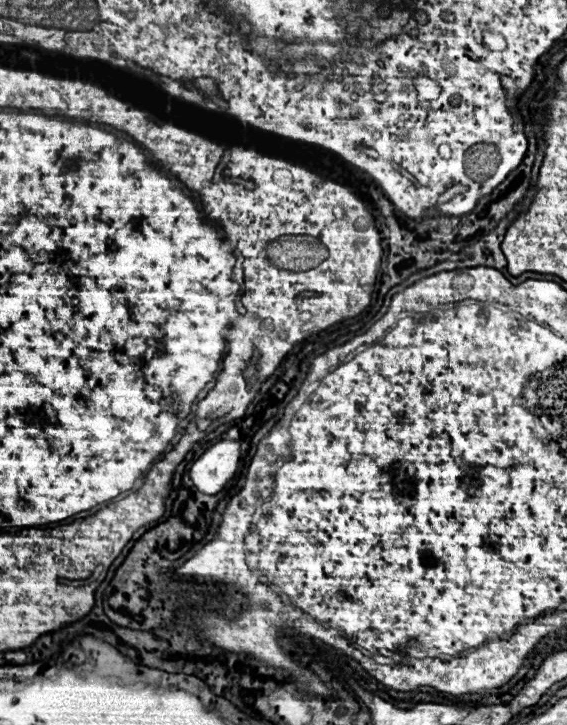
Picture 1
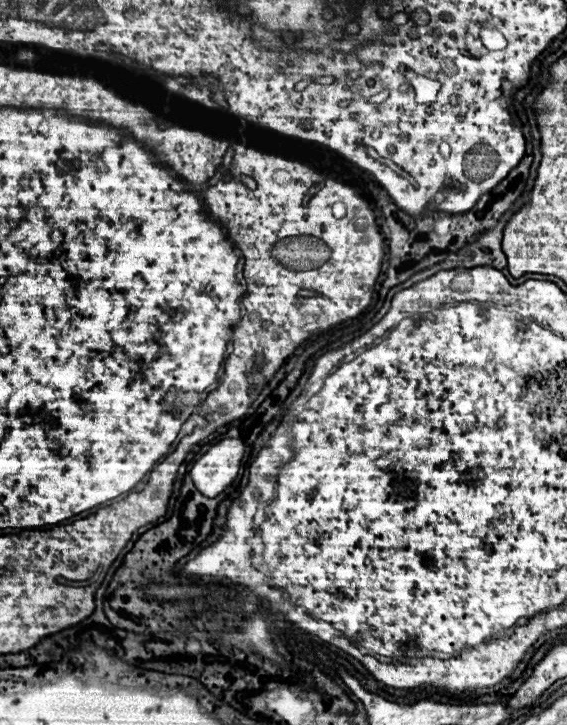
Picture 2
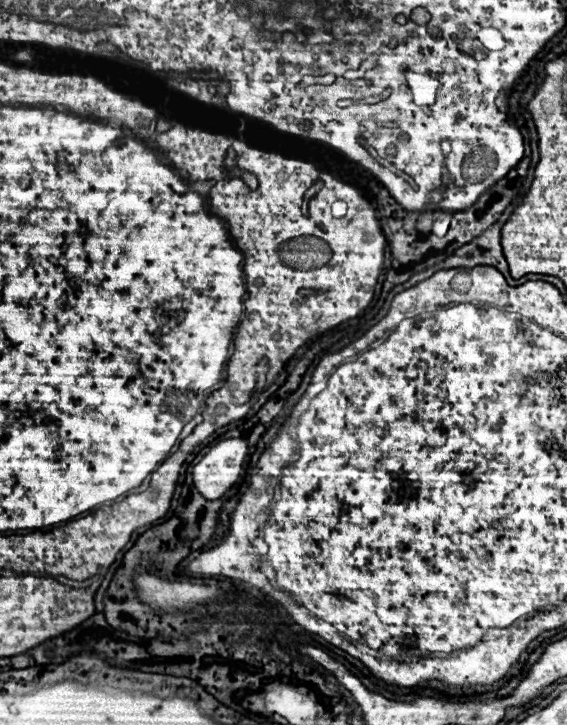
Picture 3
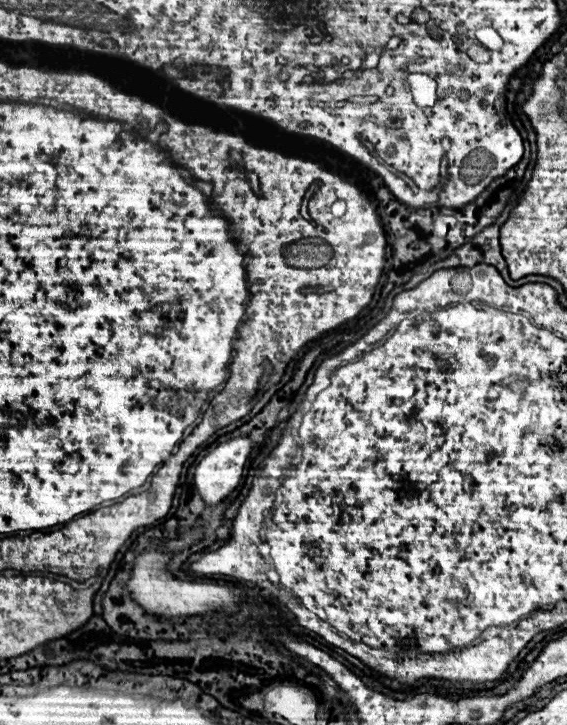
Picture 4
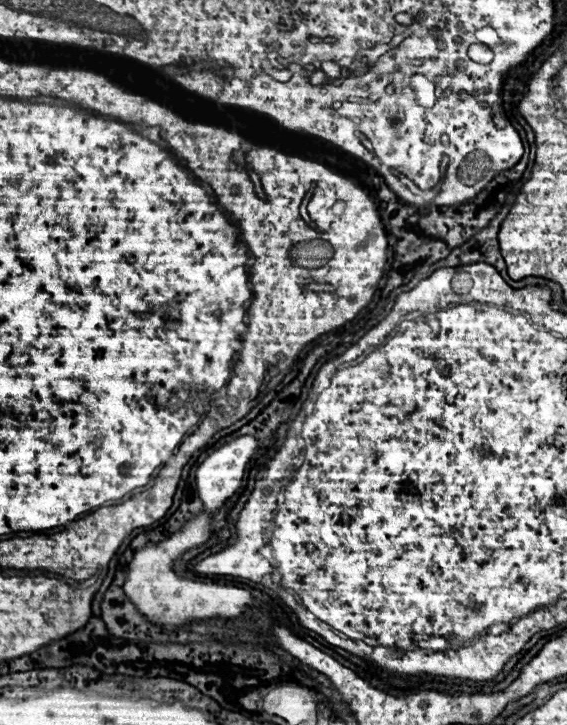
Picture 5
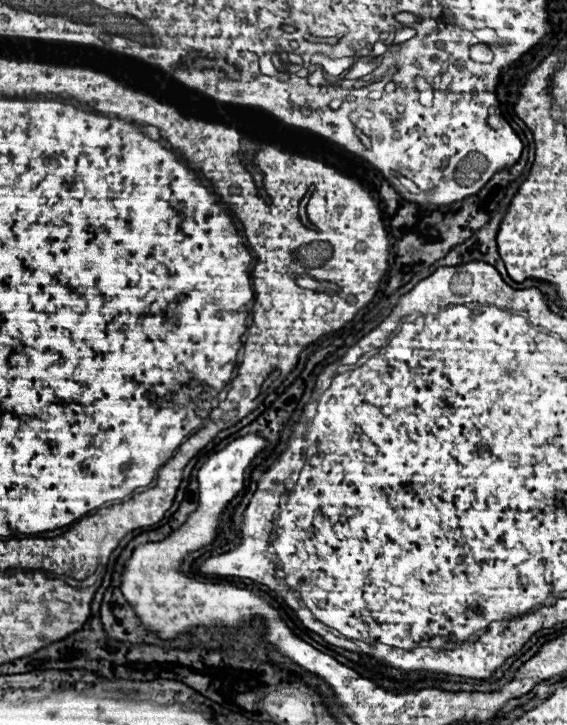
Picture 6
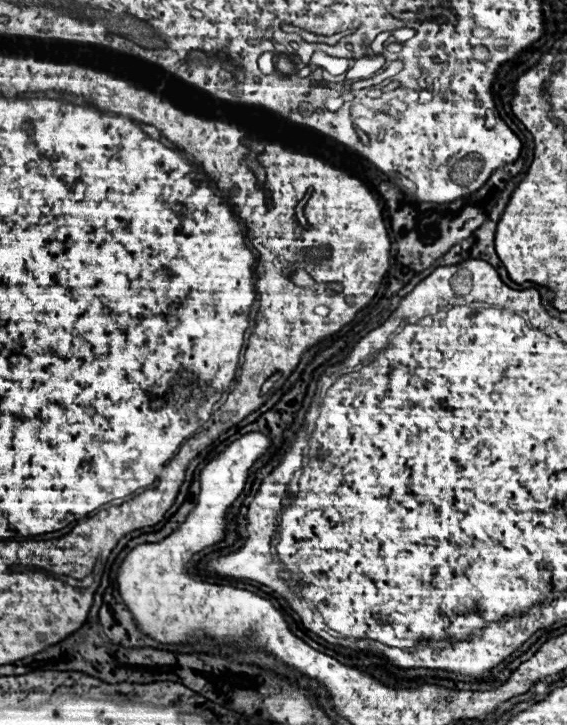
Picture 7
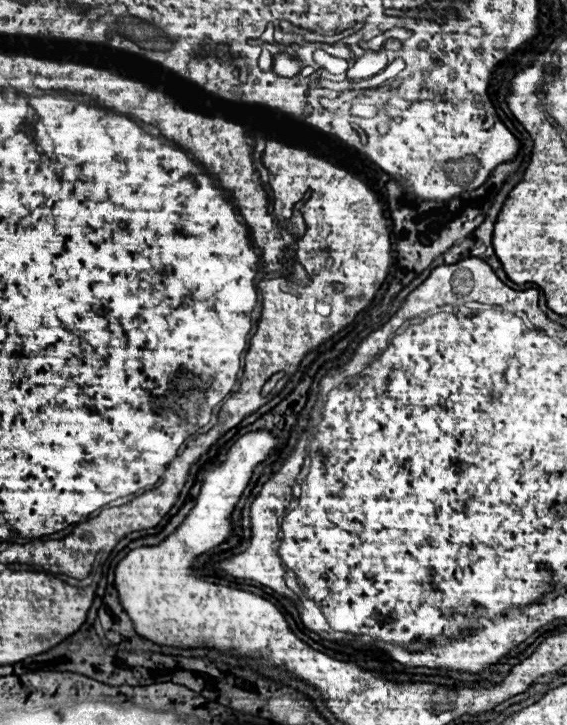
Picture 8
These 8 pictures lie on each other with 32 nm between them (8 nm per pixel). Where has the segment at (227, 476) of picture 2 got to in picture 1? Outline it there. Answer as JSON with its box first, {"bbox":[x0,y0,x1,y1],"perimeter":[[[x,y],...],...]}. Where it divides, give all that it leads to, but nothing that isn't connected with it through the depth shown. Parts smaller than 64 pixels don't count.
{"bbox":[190,440,243,496],"perimeter":[[[222,440],[210,446],[190,468],[194,486],[214,496],[239,472],[243,451],[239,440]]]}

